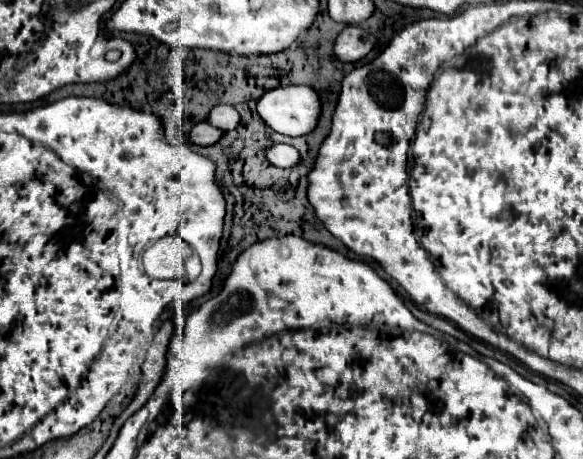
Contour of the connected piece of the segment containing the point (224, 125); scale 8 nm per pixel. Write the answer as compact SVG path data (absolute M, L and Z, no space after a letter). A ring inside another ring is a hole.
M217 104L211 108L209 116L207 116L207 124L227 132L227 130L233 130L233 126L237 126L239 122L239 114L233 106L225 106L225 104Z

